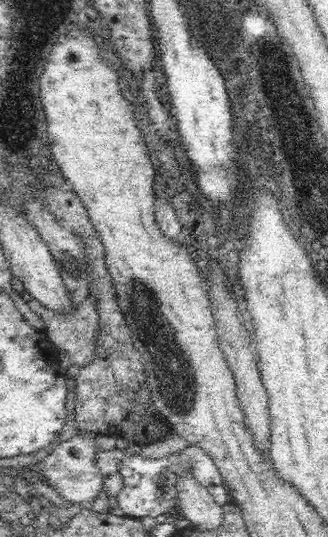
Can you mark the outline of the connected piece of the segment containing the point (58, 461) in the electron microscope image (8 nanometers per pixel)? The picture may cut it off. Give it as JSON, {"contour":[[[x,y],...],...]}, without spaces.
{"contour":[[[75,434],[68,440],[60,441],[57,447],[41,462],[37,462],[37,469],[45,475],[46,484],[50,484],[59,492],[59,496],[72,503],[88,504],[97,498],[103,488],[103,476],[97,467],[97,452],[99,444],[95,443],[93,436]]]}

